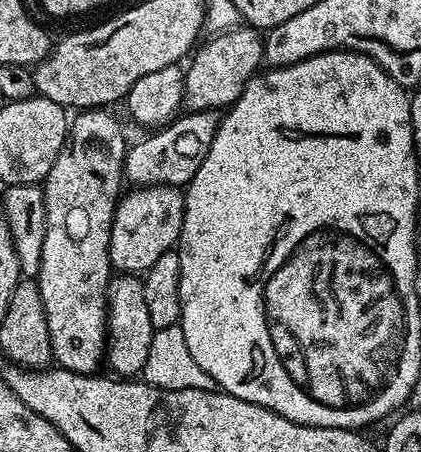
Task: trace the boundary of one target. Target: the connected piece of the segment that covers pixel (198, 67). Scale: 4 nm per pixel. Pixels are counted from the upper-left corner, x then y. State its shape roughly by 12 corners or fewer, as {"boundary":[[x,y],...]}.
{"boundary":[[259,30],[211,38],[185,70],[187,112],[225,110],[264,65]]}

